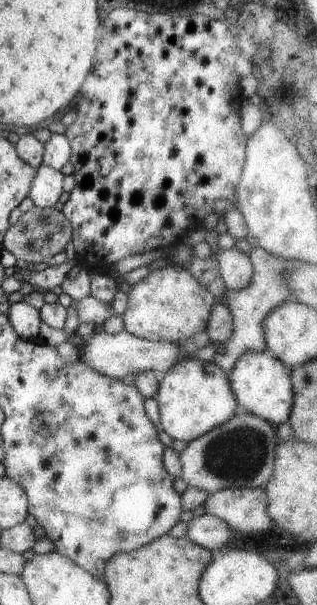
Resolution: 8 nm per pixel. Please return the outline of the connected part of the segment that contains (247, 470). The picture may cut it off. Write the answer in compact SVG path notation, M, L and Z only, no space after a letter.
M242 410L231 416L223 425L187 443L187 447L179 453L183 481L188 487L203 489L208 494L221 489L257 487L265 490L267 481L273 475L275 447L279 441L275 432L273 424Z

